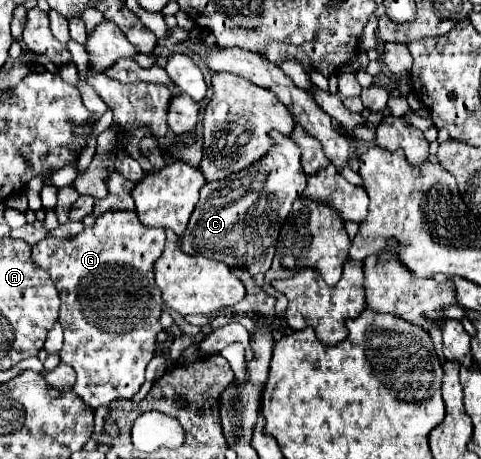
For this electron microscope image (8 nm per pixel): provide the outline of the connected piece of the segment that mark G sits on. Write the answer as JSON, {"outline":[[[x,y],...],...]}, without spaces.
{"outline":[[[107,212],[103,216],[97,218],[95,226],[91,228],[85,228],[81,234],[77,234],[75,238],[55,238],[55,236],[47,236],[43,238],[41,242],[37,242],[33,246],[33,260],[37,262],[39,268],[47,270],[51,280],[55,282],[57,290],[59,290],[59,298],[61,298],[61,312],[59,312],[59,324],[63,326],[63,334],[65,334],[65,344],[63,344],[63,350],[61,350],[61,360],[67,362],[75,372],[77,372],[77,382],[73,386],[73,392],[83,398],[91,408],[99,408],[99,406],[107,406],[109,402],[117,400],[117,398],[133,398],[141,384],[145,382],[145,368],[147,364],[151,362],[151,358],[155,356],[155,340],[157,340],[157,334],[163,330],[163,326],[159,324],[159,316],[161,316],[161,310],[163,310],[163,300],[161,300],[161,290],[159,286],[155,286],[155,278],[153,278],[153,264],[155,260],[161,256],[165,248],[165,230],[163,228],[149,228],[149,226],[143,226],[137,218],[135,212]]]}

